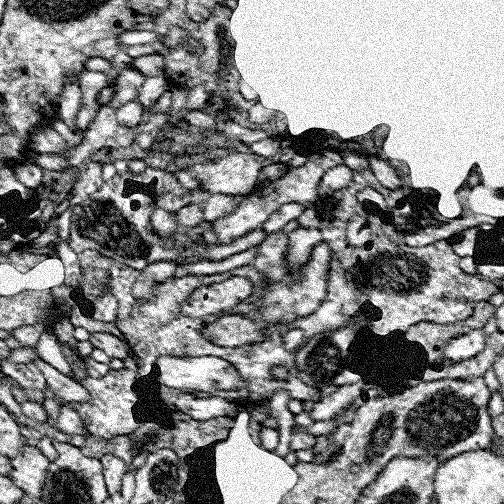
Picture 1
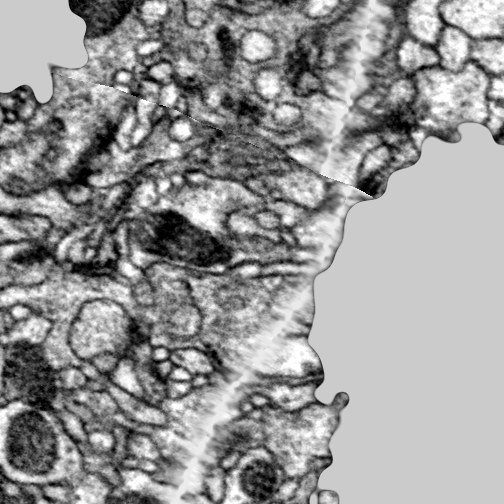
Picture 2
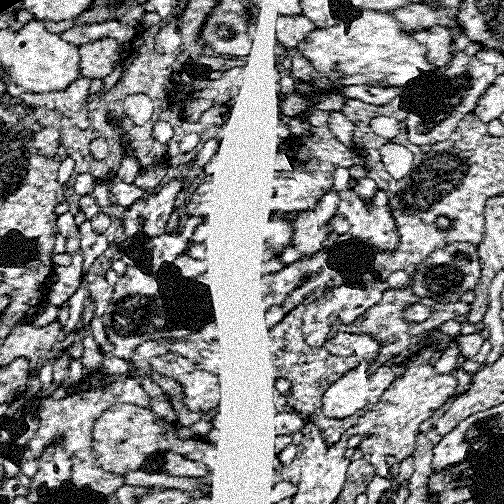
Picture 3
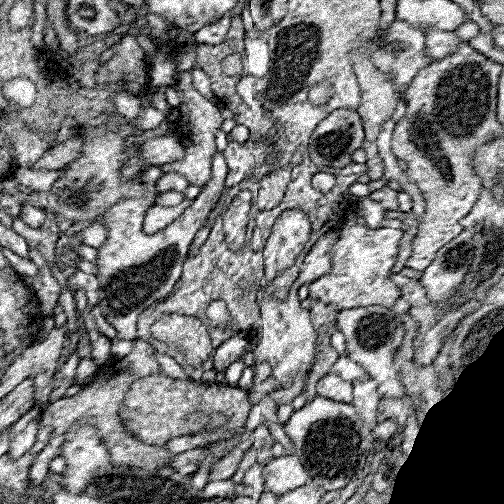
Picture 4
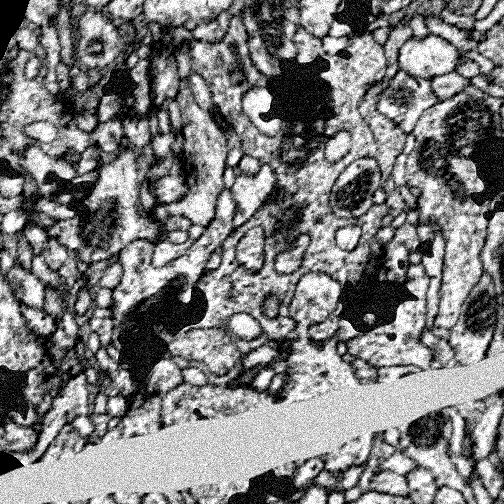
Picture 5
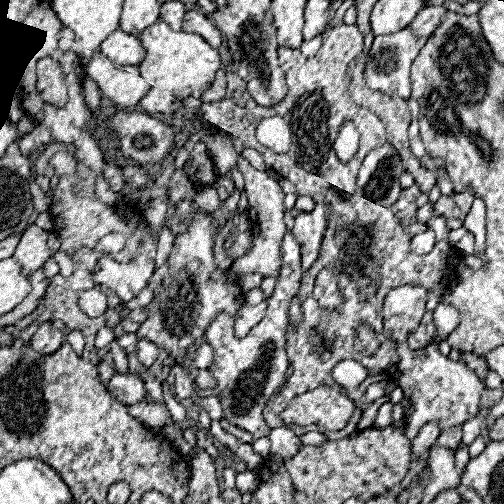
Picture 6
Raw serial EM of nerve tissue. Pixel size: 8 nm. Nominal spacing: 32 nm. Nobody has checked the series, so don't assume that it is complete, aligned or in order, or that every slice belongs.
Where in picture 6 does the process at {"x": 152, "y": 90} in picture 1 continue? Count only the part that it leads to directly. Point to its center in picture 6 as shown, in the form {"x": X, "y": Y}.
{"x": 191, "y": 294}

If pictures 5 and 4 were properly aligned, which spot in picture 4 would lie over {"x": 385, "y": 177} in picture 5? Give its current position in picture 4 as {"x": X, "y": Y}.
{"x": 369, "y": 138}

